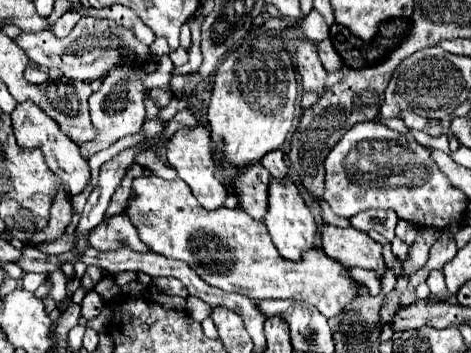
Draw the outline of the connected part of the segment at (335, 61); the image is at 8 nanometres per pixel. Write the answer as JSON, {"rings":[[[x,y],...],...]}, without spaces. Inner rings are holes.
{"rings":[[[323,40],[323,42],[319,42],[317,46],[319,46],[319,58],[321,58],[325,70],[327,70],[327,72],[337,70],[337,68],[341,66],[341,58],[339,58],[339,54],[333,50],[333,44],[331,44],[329,40]]]}

